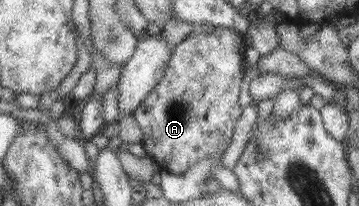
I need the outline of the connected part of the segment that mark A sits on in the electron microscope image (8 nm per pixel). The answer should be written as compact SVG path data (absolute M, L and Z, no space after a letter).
M234 28L216 29L213 33L197 30L186 42L174 47L175 56L167 75L133 115L144 130L145 148L162 169L184 174L207 157L223 157L231 147L245 111L240 105L240 93L244 85L244 57L248 48L245 33Z

